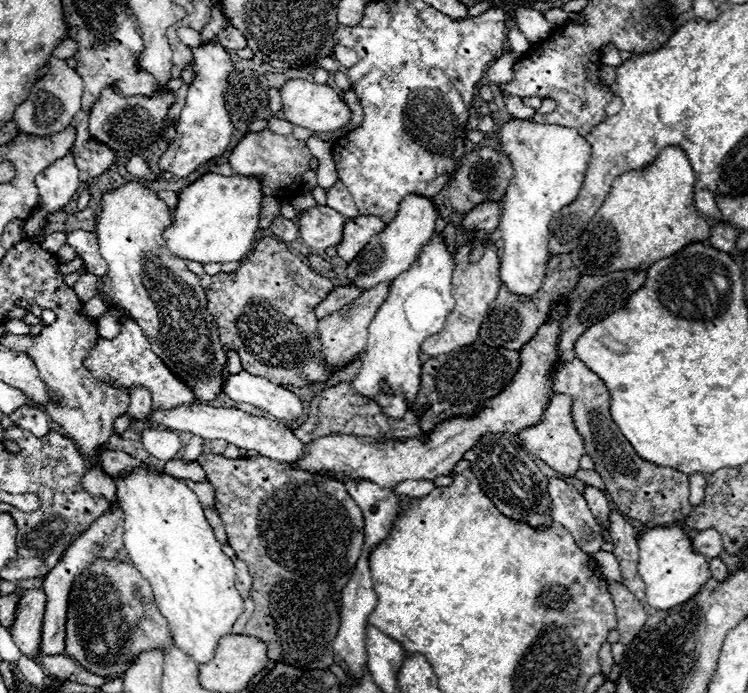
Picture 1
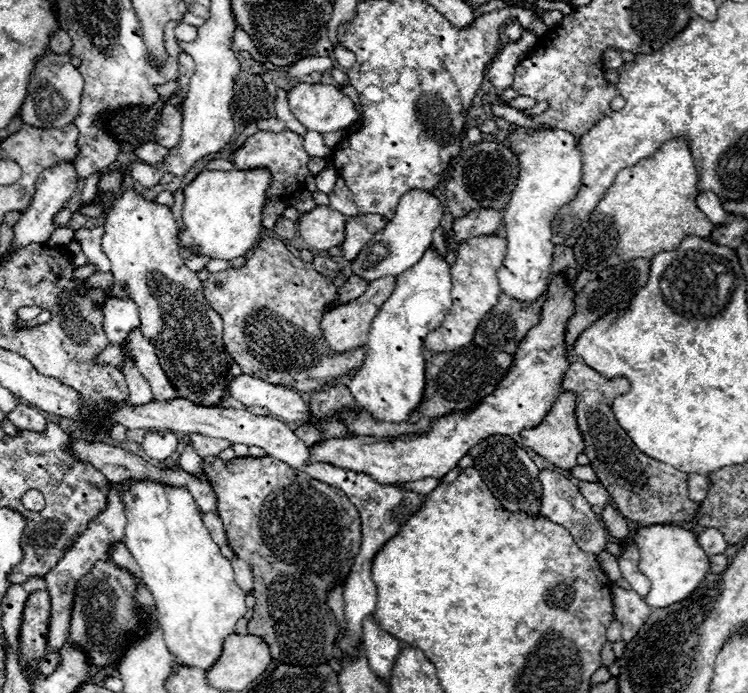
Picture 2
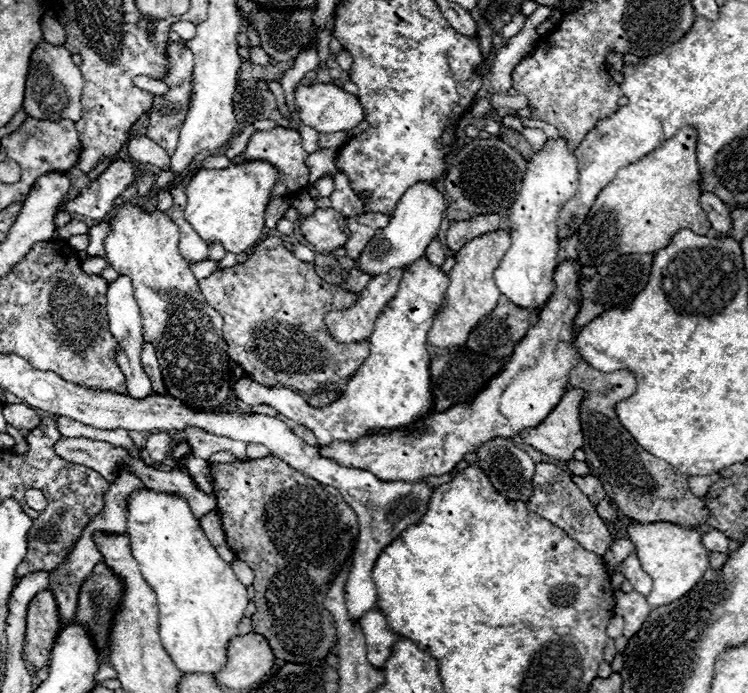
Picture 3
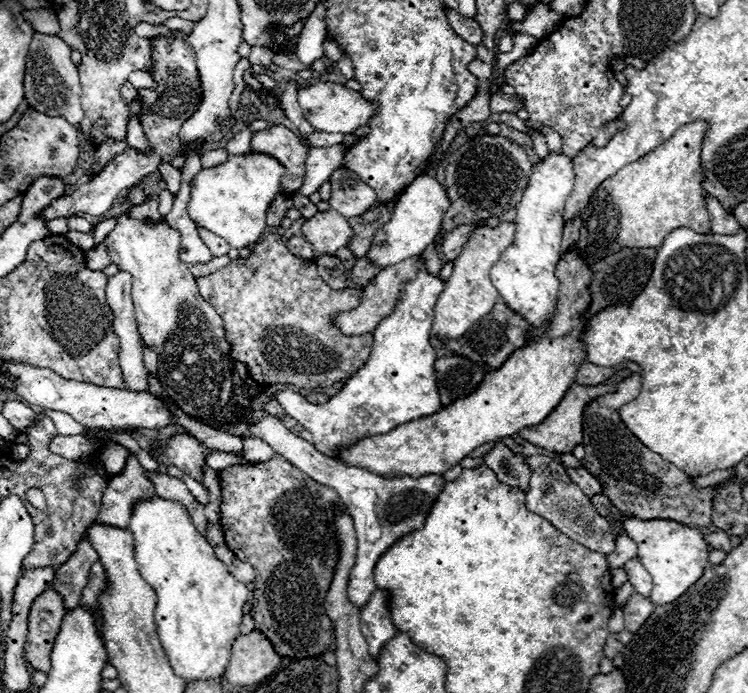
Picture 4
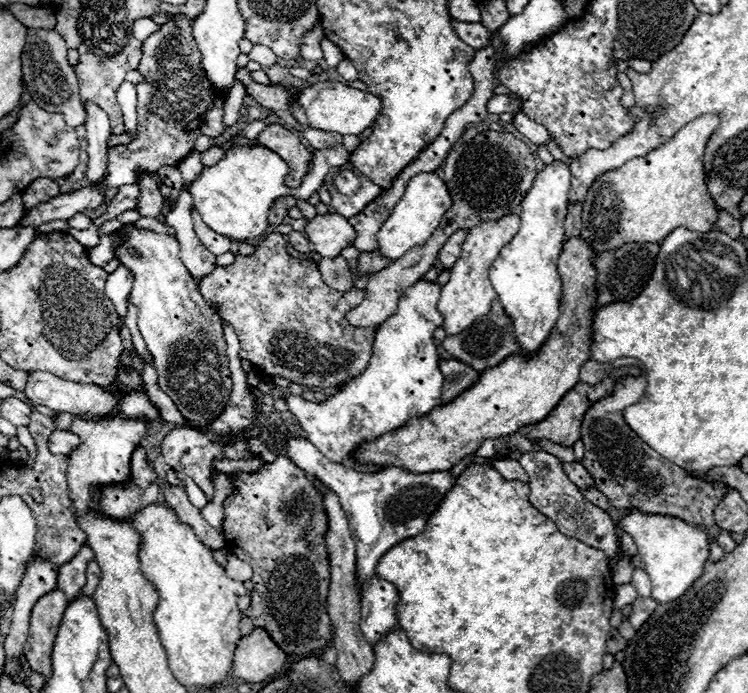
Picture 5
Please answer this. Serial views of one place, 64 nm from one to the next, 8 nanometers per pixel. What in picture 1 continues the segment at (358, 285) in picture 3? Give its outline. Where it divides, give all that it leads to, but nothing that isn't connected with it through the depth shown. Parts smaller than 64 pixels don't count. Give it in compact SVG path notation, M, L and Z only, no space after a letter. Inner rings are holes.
M350 284L350 286L334 286L334 290L330 292L330 296L316 308L316 316L324 318L324 316L328 316L328 314L332 314L332 312L336 312L340 308L344 308L346 304L350 304L352 300L356 300L358 296L362 296L362 292L364 290L356 288L354 284Z

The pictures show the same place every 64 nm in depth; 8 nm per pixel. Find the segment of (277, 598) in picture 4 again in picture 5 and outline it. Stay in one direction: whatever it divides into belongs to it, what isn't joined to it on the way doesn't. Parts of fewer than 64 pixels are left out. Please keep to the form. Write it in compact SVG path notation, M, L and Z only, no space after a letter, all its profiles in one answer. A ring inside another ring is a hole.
M282 454L258 472L238 472L232 480L236 490L224 504L222 532L228 552L252 564L254 570L252 602L244 614L252 624L268 630L288 654L310 654L326 648L332 638L332 624L326 606L330 564L324 548L328 522L322 494L306 478L304 470Z

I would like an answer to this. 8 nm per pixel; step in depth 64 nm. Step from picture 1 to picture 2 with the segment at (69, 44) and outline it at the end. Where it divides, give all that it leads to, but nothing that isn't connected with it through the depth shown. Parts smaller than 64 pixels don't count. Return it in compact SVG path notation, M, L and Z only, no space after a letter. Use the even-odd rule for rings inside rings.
M58 28L50 36L50 50L56 52L56 54L66 54L70 50L70 44L72 44L72 40L70 40L70 36L62 28Z

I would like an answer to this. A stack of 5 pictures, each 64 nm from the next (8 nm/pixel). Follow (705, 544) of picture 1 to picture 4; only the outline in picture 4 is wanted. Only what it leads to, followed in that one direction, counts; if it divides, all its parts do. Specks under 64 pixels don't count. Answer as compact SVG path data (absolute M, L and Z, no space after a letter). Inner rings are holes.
M714 532L714 534L706 534L706 542L712 546L712 548L718 548L718 550L724 550L724 552L730 552L732 550L732 544L730 544L730 536L726 532Z

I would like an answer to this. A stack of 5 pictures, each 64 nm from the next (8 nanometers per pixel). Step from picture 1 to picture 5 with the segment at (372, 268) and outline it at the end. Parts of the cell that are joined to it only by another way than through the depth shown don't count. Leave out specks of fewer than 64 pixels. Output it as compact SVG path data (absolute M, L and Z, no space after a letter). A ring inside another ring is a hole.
M436 172L416 174L408 182L402 200L396 204L396 208L392 210L388 220L382 224L382 228L378 232L378 250L388 258L398 260L412 246L420 246L430 238L430 234L440 224L442 216L450 210L450 206L452 206L452 200L450 200L448 188L446 188L444 180Z

